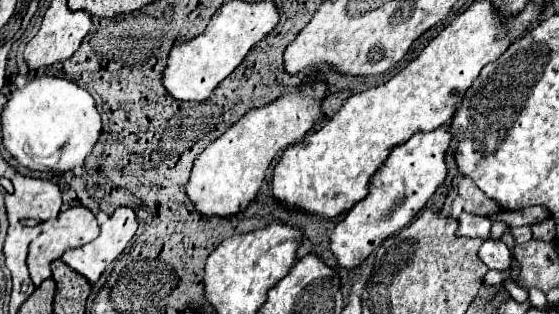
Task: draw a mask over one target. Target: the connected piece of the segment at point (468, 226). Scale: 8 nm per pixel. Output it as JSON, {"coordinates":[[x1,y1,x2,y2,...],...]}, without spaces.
{"coordinates":[[462,211,458,217,458,237,480,237,480,239,488,239,490,233,490,221,488,217,480,217,480,215,472,215]]}

